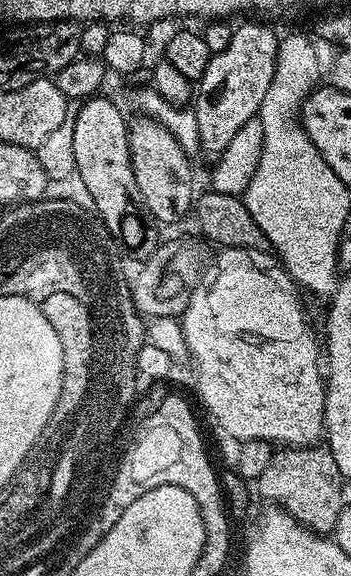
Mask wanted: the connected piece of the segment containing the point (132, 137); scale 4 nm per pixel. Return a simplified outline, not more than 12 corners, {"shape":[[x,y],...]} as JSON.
{"shape":[[129,124],[135,186],[158,225],[195,204],[191,158],[175,134]]}

